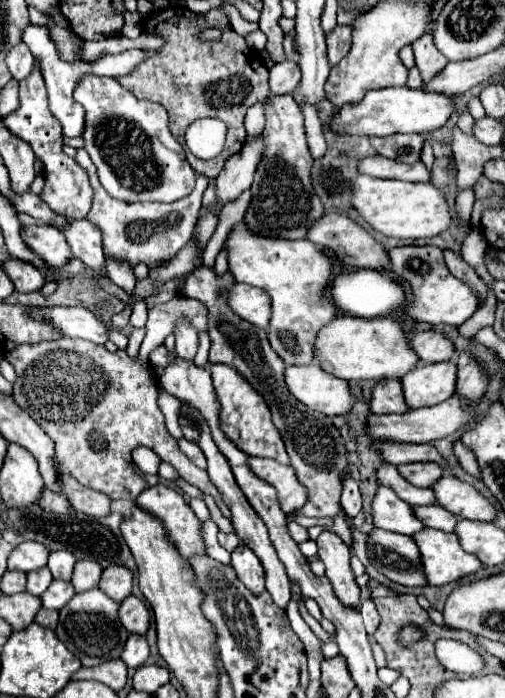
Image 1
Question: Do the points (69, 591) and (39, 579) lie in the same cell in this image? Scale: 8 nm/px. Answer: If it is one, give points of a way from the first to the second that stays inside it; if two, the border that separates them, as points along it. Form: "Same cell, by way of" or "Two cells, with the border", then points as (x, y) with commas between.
Two cells, with the border (40, 597), (44, 595), (45, 590), (49, 588), (49, 586), (53, 583), (54, 579)

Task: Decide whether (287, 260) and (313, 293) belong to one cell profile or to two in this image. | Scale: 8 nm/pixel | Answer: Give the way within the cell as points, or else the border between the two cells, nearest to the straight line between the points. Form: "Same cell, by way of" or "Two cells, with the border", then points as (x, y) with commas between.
Same cell, by way of (297, 282)

